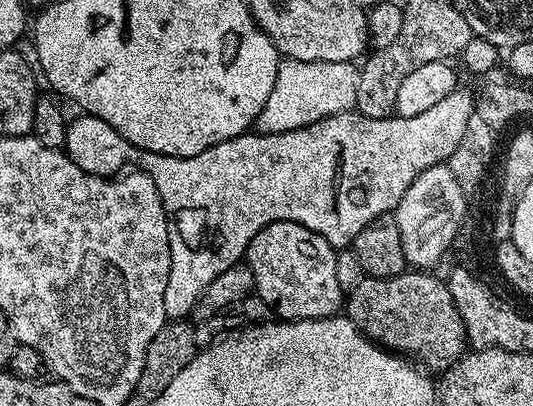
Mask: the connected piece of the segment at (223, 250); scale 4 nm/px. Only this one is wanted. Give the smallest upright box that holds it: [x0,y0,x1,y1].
[62,92,474,320]

